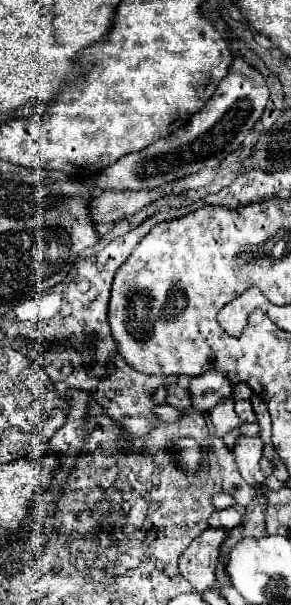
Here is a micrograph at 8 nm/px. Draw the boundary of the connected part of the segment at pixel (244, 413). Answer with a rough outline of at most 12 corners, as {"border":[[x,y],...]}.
{"border":[[237,401],[235,413],[241,421],[253,423],[255,413],[249,401]]}

